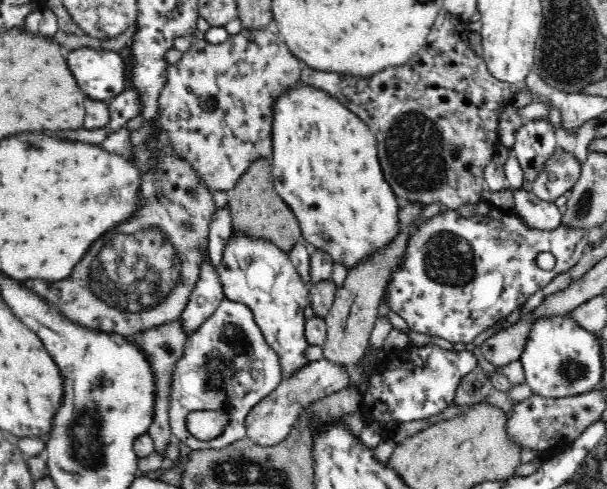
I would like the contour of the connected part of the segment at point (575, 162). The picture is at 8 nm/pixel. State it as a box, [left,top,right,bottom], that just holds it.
[532,145,582,202]

